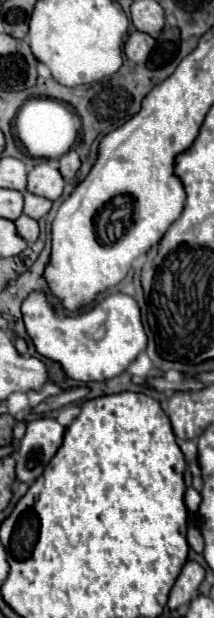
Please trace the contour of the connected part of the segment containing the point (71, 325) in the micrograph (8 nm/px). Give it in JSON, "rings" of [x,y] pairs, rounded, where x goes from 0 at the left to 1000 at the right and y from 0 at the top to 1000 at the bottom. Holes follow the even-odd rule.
{"rings":[[[140,472],[103,489],[103,518],[131,544],[187,576],[280,589],[299,605],[355,618],[477,618],[570,605],[598,589],[682,563],[682,540],[654,518],[654,498],[617,479],[533,472],[477,482],[439,498],[346,511],[271,511],[206,472]],[[467,521],[505,521],[505,544],[458,557],[411,547]]]}

